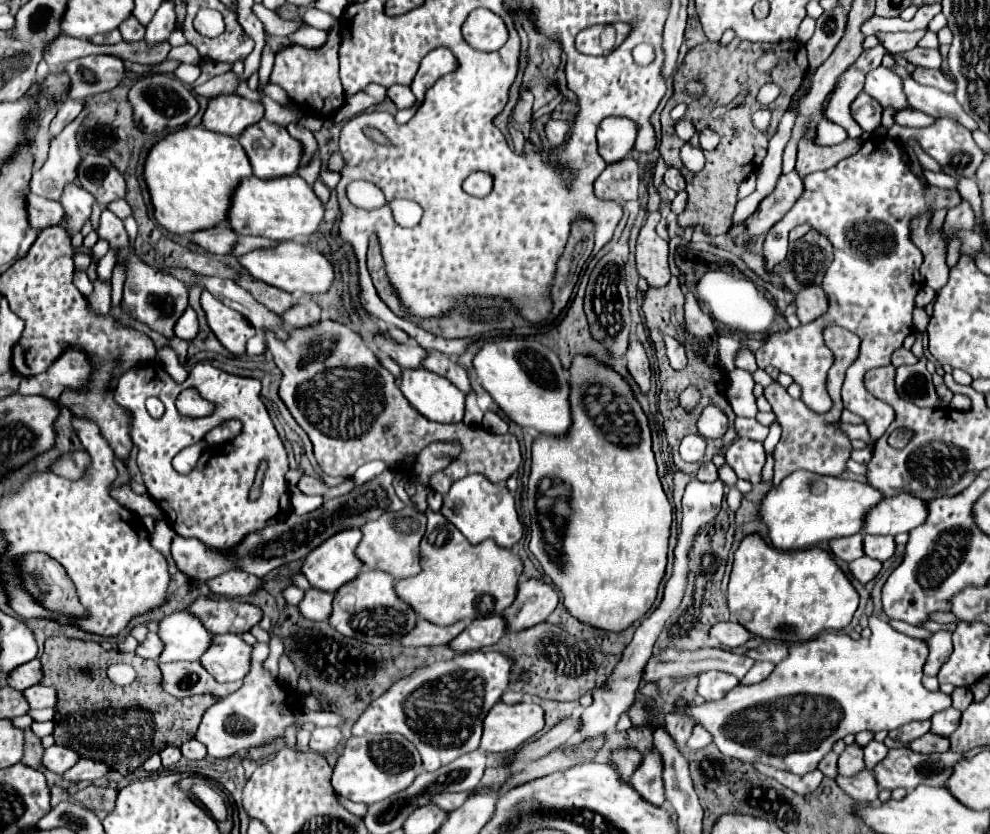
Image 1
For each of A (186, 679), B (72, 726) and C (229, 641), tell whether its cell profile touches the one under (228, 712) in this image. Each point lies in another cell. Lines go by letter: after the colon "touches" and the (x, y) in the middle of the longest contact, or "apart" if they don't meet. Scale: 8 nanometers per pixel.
A: touches (233, 691)
B: touches (202, 716)
C: touches (250, 664)

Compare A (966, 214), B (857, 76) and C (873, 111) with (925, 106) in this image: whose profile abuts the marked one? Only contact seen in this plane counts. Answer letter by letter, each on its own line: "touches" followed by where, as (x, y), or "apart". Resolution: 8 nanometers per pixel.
A: apart
B: apart
C: apart

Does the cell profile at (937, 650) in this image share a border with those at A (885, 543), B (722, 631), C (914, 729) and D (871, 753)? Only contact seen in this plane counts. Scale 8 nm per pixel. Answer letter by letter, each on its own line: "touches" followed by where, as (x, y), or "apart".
A: apart
B: apart
C: apart
D: apart

